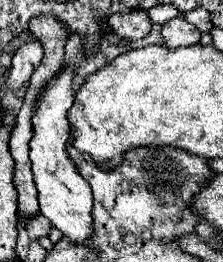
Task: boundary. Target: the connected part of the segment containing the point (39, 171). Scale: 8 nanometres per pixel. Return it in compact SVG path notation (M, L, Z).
M66 64L62 76L56 76L50 80L40 96L36 114L34 114L34 138L30 140L30 160L32 160L32 172L34 182L38 186L38 202L40 202L40 214L50 220L54 228L58 228L68 240L74 240L74 244L84 244L92 236L94 220L92 220L92 188L90 184L78 174L76 166L72 164L66 142L70 140L70 126L66 120L66 114L72 106L72 68Z

